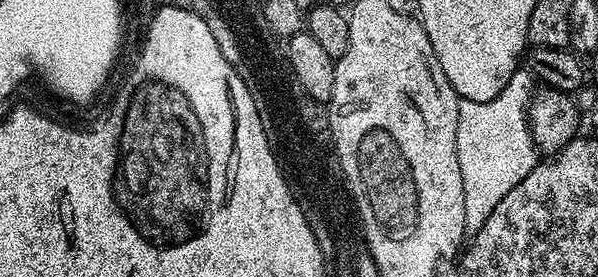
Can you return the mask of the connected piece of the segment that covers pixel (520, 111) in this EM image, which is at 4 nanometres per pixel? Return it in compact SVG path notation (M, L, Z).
M520 68L493 100L459 103L457 120L457 160L461 164L461 180L465 192L465 224L474 232L493 216L493 208L505 200L513 188L537 165L537 147L531 136L529 110L533 101L533 78Z

